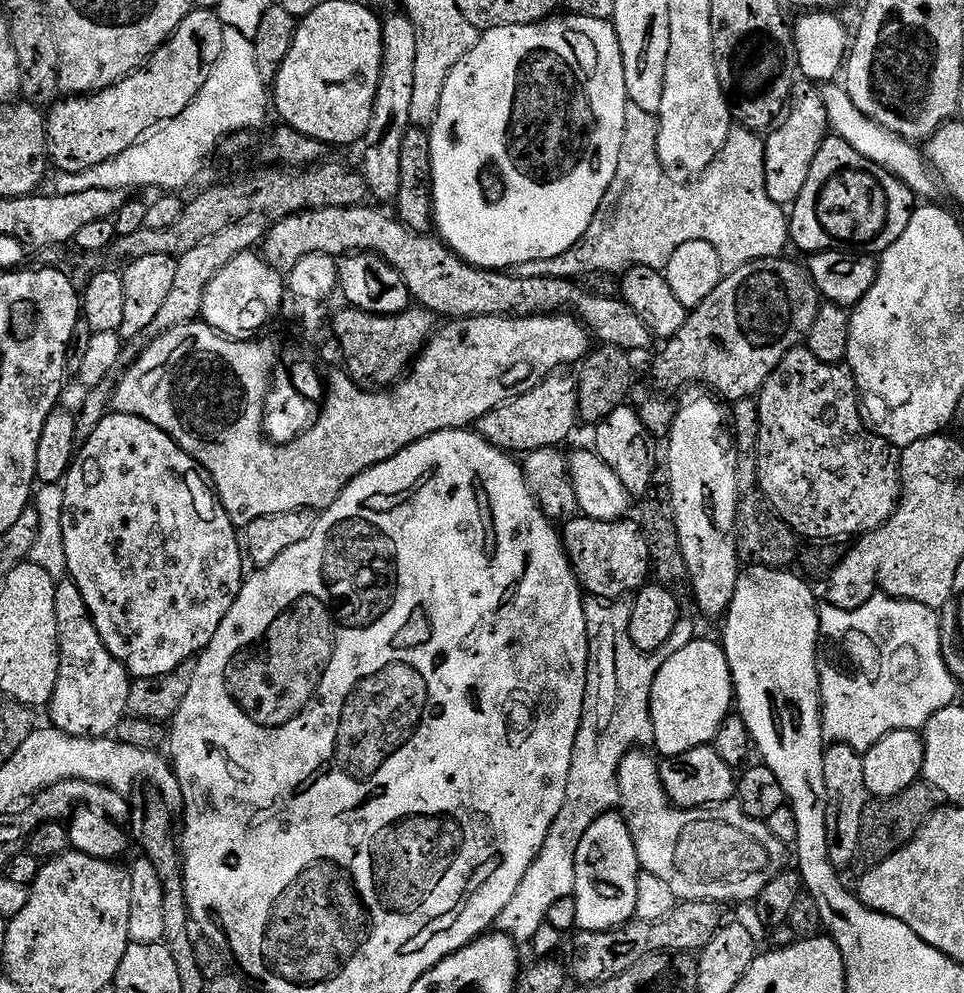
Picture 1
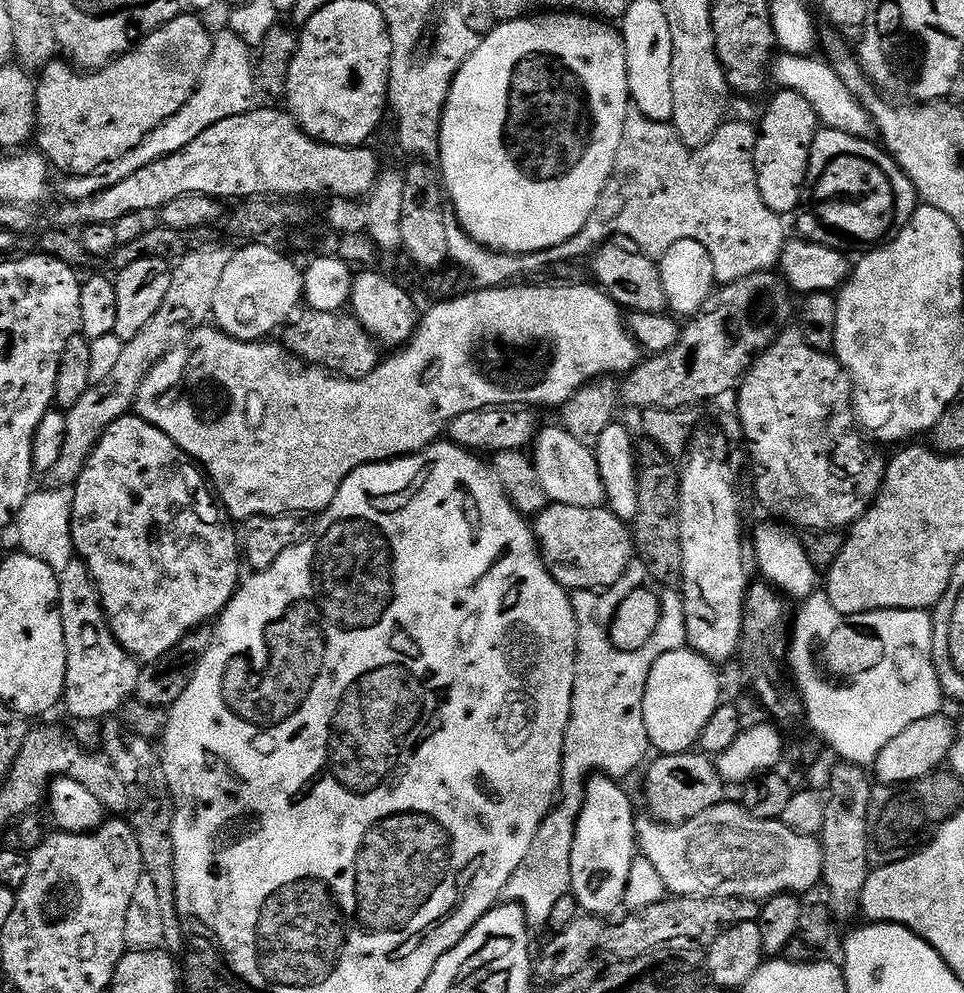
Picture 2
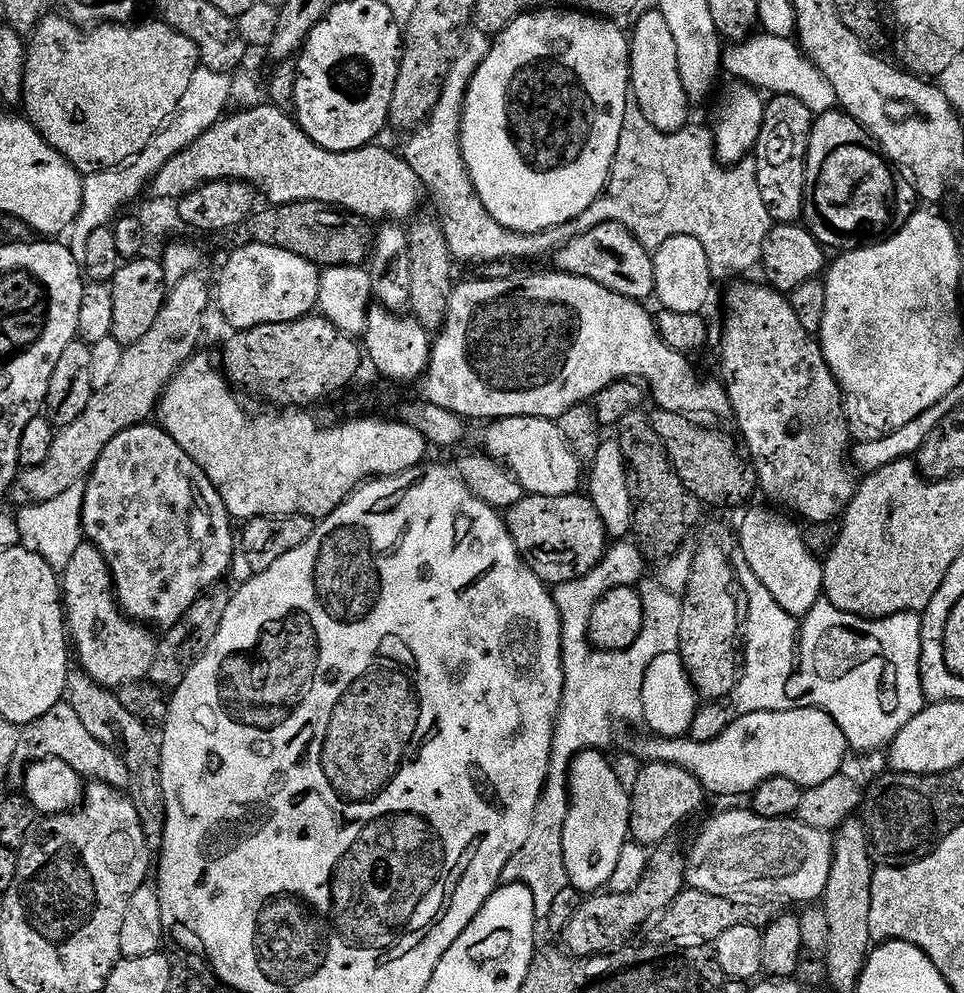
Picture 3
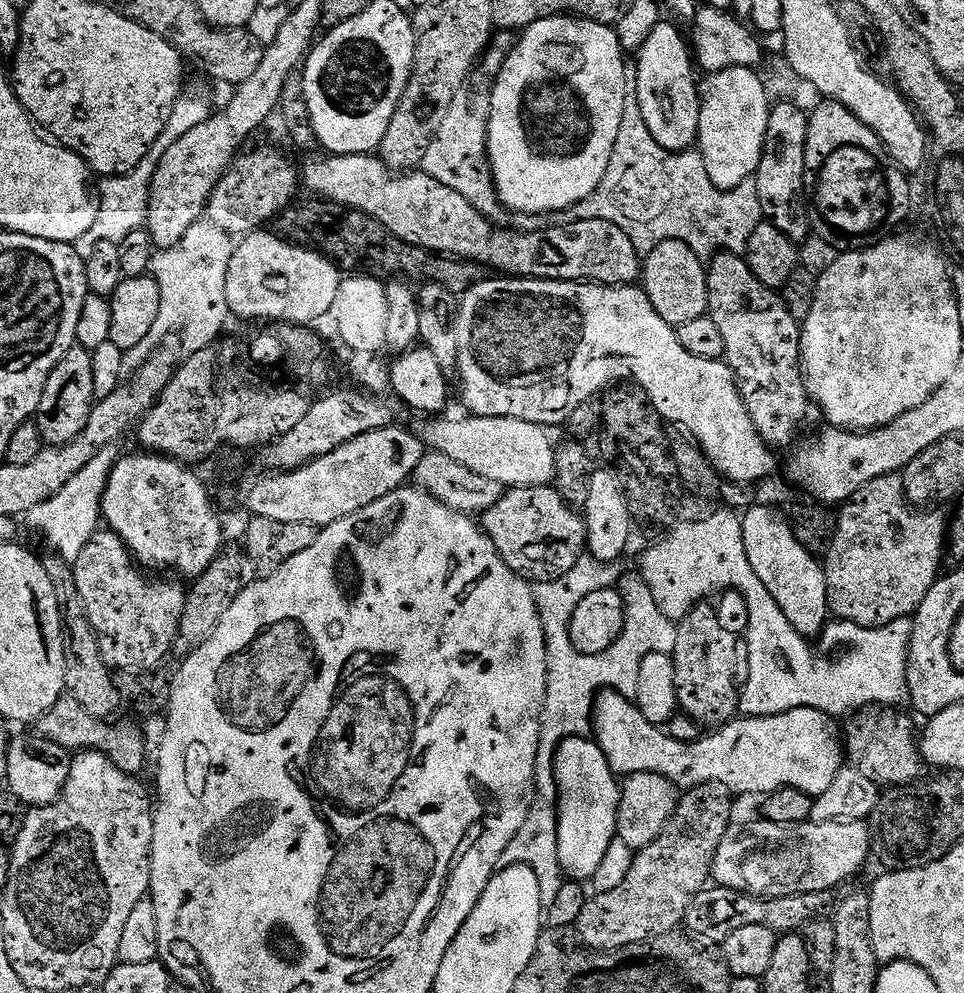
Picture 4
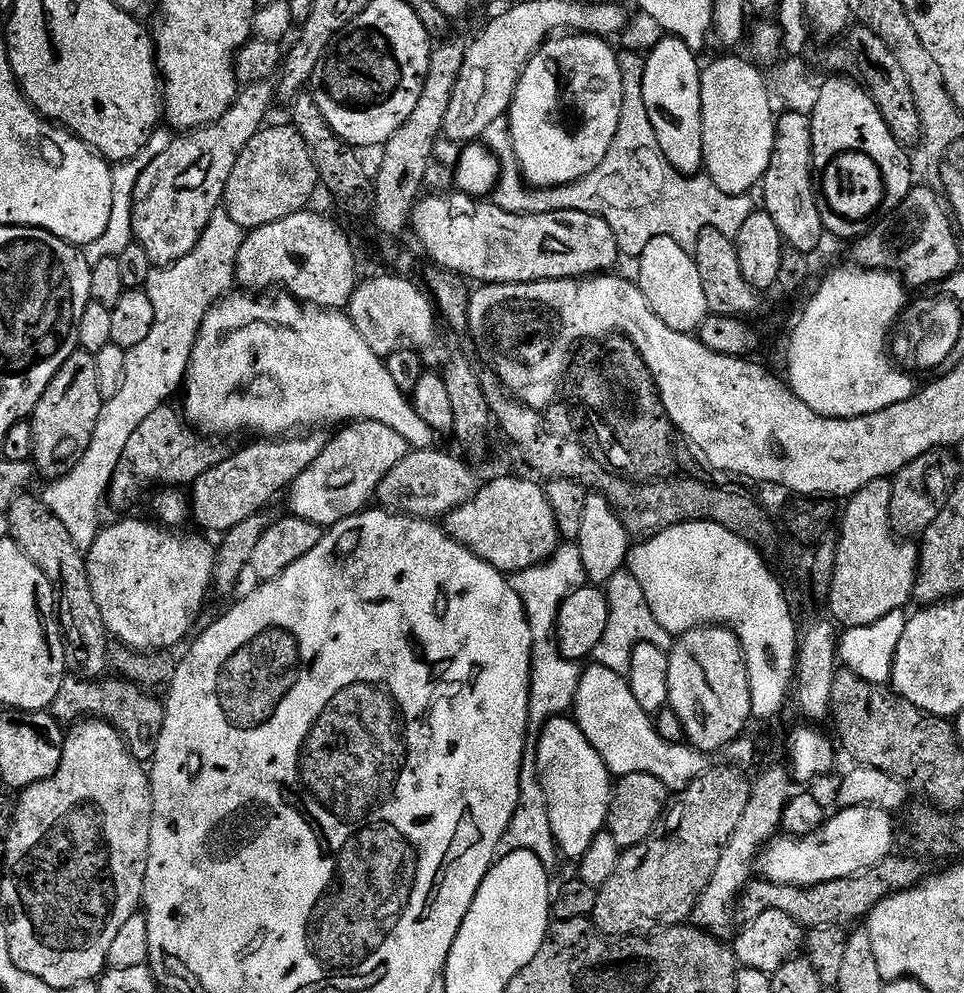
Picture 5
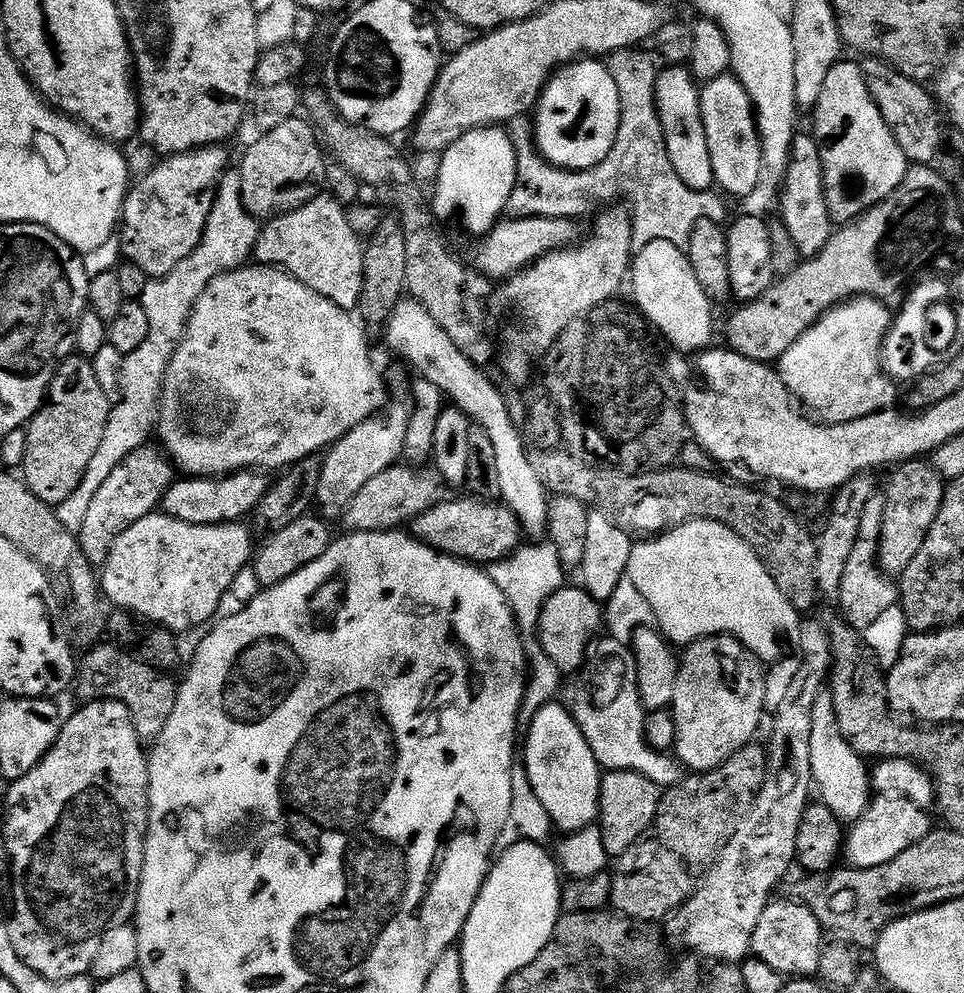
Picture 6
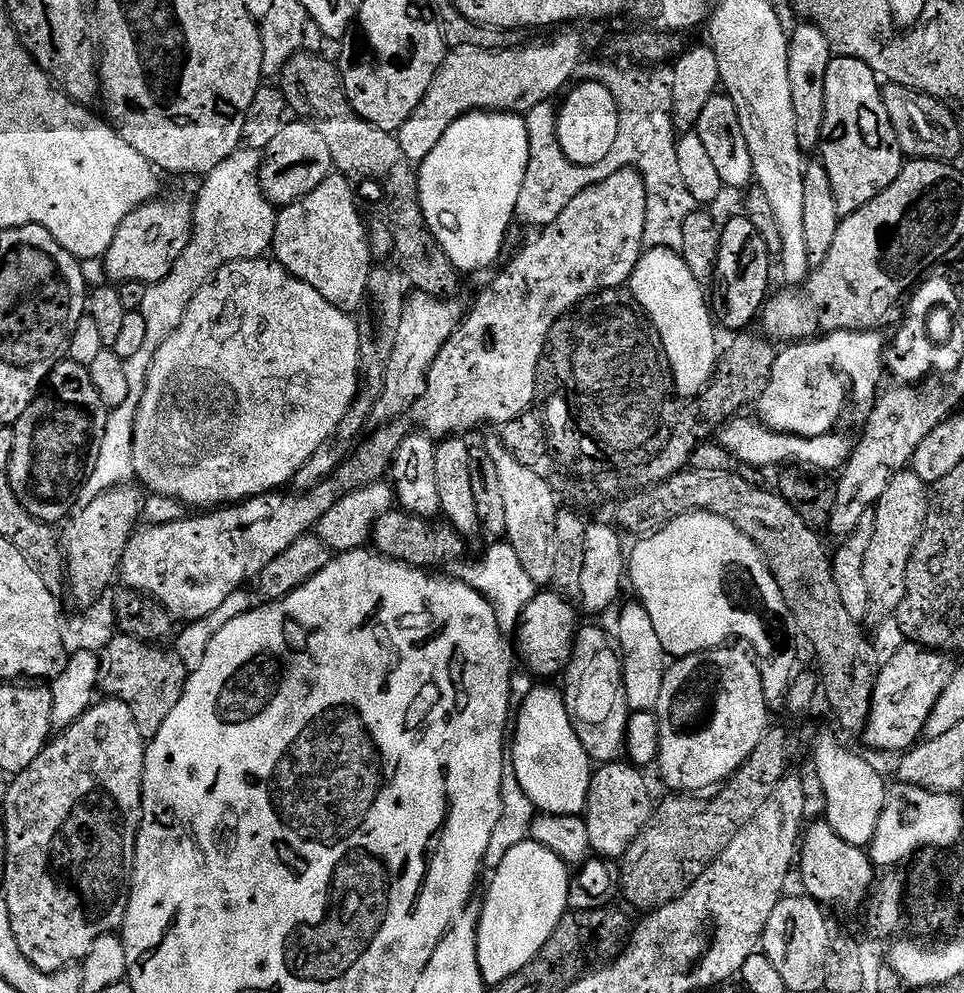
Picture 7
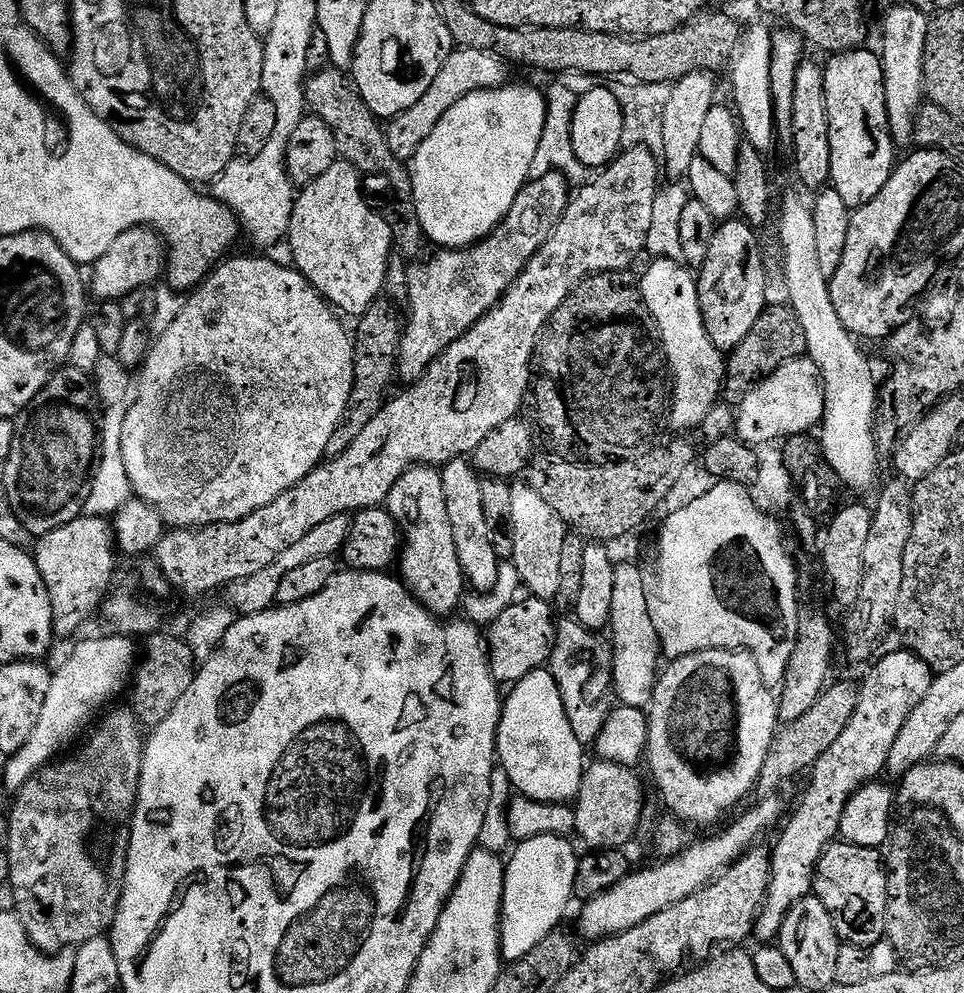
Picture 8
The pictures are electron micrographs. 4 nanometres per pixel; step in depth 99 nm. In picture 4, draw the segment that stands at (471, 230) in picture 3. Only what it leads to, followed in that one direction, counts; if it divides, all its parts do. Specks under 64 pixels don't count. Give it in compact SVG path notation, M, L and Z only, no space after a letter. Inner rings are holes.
M471 90L459 92L442 118L436 137L430 142L422 161L422 170L430 174L442 186L458 190L462 198L469 200L487 220L499 221L506 209L496 194L492 181L492 164L488 160L488 118L480 112L480 104Z

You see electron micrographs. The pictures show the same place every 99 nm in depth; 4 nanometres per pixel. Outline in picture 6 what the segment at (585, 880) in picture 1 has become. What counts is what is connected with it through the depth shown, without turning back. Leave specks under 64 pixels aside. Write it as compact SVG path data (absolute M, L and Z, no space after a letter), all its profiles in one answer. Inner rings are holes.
M556 703L542 706L527 725L528 741L522 744L522 764L524 760L523 771L530 778L530 786L534 786L534 794L538 794L542 806L546 806L546 814L550 814L553 825L567 834L597 823L602 769L582 730L578 730L578 722L574 722L571 711Z

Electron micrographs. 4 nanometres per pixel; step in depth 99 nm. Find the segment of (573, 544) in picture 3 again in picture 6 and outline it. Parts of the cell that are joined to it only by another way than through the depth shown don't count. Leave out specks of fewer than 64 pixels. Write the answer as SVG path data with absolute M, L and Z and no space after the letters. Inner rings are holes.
M444 498L433 504L421 516L411 521L411 535L436 552L441 552L443 556L467 560L477 566L498 563L521 547L522 529L518 518L507 504L491 500L467 499Z

